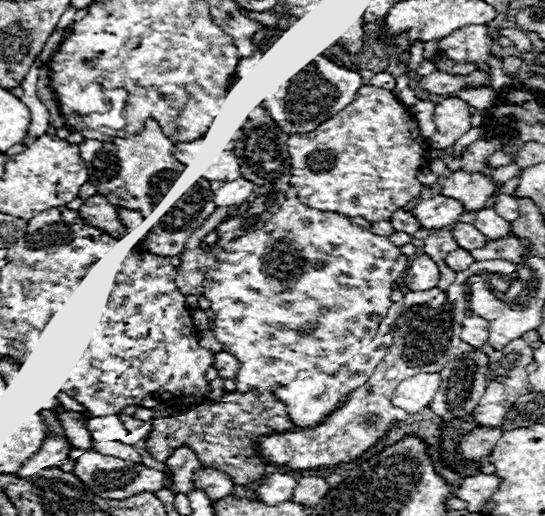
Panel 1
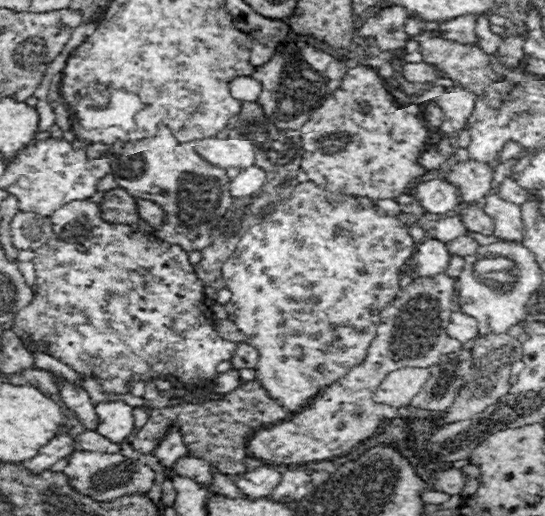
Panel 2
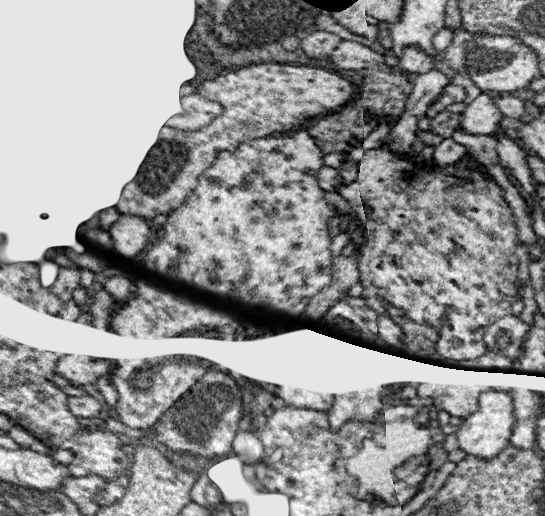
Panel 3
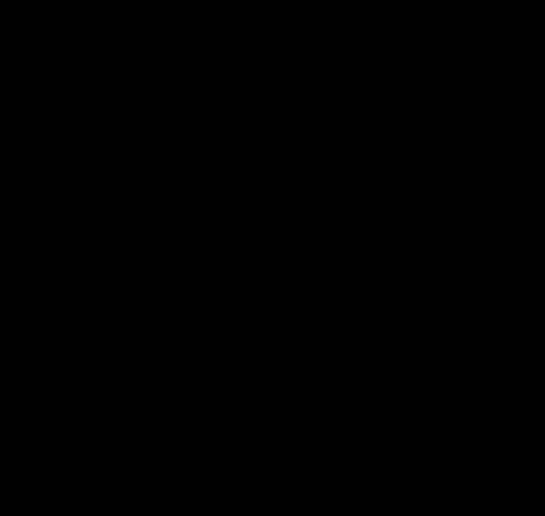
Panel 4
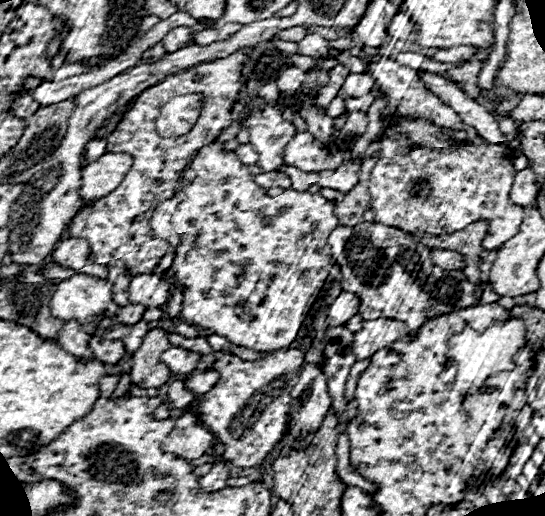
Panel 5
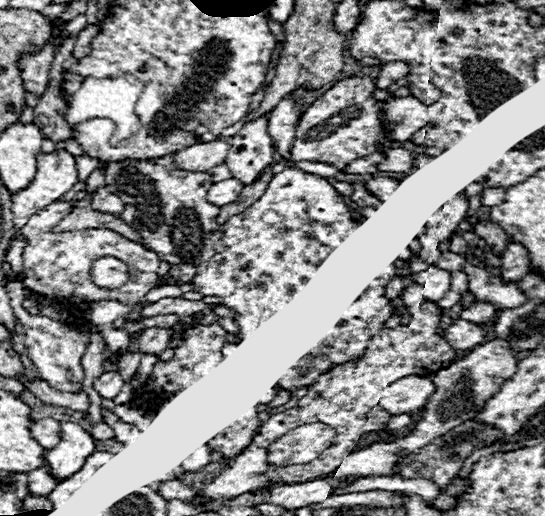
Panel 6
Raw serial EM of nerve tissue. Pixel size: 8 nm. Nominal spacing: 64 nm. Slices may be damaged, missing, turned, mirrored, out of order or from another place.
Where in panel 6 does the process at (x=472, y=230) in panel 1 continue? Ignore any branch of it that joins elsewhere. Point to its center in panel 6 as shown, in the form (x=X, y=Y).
(x=497, y=239)

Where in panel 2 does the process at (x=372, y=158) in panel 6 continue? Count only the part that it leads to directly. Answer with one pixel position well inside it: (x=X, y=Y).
(x=432, y=160)

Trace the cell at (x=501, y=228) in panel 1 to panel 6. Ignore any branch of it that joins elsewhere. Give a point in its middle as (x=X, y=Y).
(x=515, y=263)

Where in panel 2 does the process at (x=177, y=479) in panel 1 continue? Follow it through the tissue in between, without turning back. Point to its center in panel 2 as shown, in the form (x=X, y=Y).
(x=171, y=449)

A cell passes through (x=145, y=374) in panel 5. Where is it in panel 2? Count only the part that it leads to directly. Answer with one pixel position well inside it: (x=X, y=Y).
(x=473, y=180)

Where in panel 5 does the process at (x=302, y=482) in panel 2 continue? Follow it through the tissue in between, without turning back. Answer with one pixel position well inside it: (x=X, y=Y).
(x=177, y=37)

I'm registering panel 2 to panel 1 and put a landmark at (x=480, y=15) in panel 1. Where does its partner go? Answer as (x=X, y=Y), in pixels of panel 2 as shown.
(x=474, y=4)

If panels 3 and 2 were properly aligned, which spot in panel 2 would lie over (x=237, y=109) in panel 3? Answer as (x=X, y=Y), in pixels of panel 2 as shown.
(x=357, y=405)

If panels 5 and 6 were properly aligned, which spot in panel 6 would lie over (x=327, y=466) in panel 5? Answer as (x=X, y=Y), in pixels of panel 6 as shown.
(x=293, y=49)

